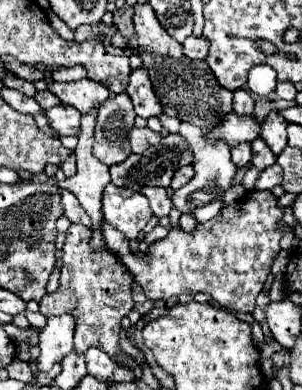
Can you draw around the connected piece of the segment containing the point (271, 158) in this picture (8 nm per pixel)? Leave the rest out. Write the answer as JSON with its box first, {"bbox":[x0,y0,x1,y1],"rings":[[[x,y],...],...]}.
{"bbox":[252,137,276,171],"rings":[[[258,137],[256,141],[252,141],[252,151],[254,151],[252,165],[254,165],[258,171],[264,171],[266,167],[270,167],[270,165],[276,163],[276,155],[272,155],[272,149],[266,147],[266,143],[264,143],[262,137]]]}

